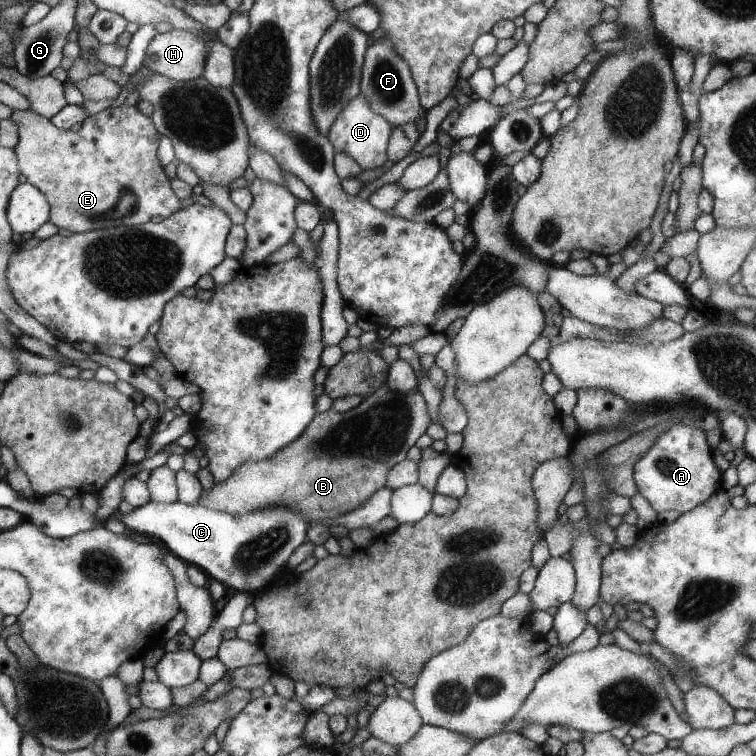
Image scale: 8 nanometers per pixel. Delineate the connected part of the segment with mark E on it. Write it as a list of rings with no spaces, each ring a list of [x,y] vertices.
[[[122,104],[108,107],[83,120],[80,130],[59,129],[53,121],[28,110],[13,110],[10,120],[16,123],[19,141],[15,150],[19,171],[42,192],[49,202],[49,221],[68,232],[83,233],[94,229],[147,223],[153,216],[170,216],[180,210],[180,197],[172,190],[170,178],[166,182],[164,168],[156,158],[161,135],[150,117],[140,112],[137,106]]]

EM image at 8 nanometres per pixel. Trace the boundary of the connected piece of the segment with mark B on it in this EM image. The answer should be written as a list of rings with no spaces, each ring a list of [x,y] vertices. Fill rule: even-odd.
[[[386,386],[381,387],[348,412],[331,408],[316,415],[304,434],[281,448],[270,460],[249,460],[226,480],[215,483],[210,491],[203,489],[196,505],[231,515],[244,515],[274,505],[291,505],[305,521],[345,515],[366,504],[378,490],[386,486],[391,469],[406,459],[408,450],[425,434],[430,424],[426,402],[421,394],[405,397]]]

